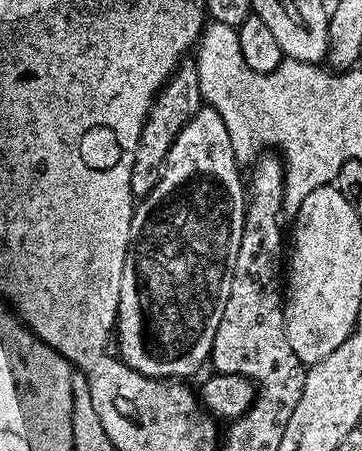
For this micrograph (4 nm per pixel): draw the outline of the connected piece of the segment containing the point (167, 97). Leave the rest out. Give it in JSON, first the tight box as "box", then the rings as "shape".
{"box":[131,62,201,201],"shape":[[[180,62],[171,78],[163,84],[163,90],[155,97],[151,104],[145,125],[141,129],[141,141],[135,150],[133,166],[131,168],[131,193],[136,200],[142,201],[153,189],[153,185],[161,182],[158,167],[168,162],[173,141],[181,129],[185,129],[188,121],[198,113],[201,106],[199,94],[199,69],[194,62]]]}

